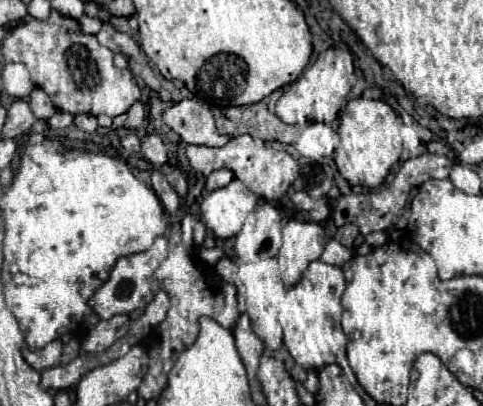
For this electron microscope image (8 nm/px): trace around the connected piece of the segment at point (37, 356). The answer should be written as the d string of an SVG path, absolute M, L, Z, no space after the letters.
M57 339L53 343L49 343L47 347L39 349L39 351L29 351L29 349L23 349L23 357L25 361L37 369L37 371L45 371L45 369L51 369L55 365L61 363L61 353L63 353L63 343Z

